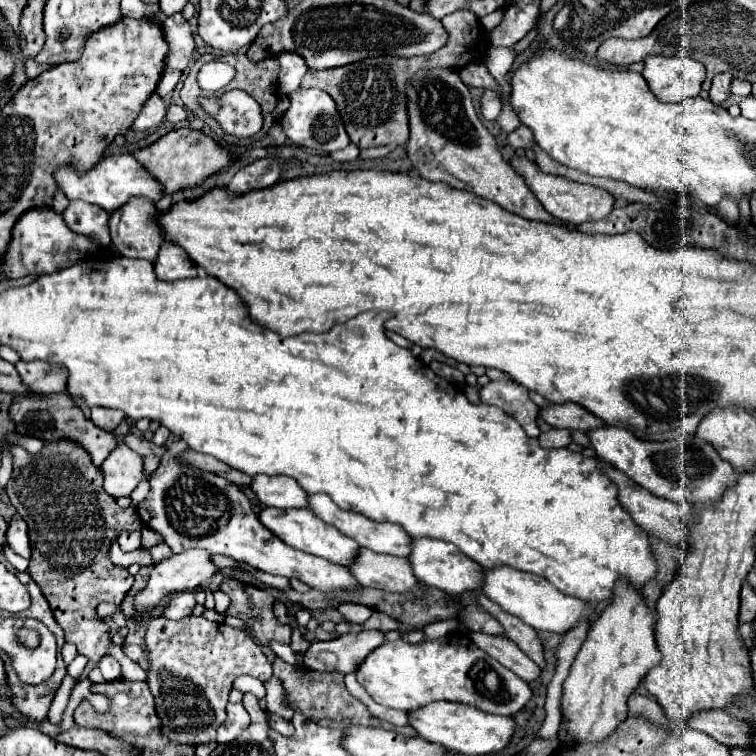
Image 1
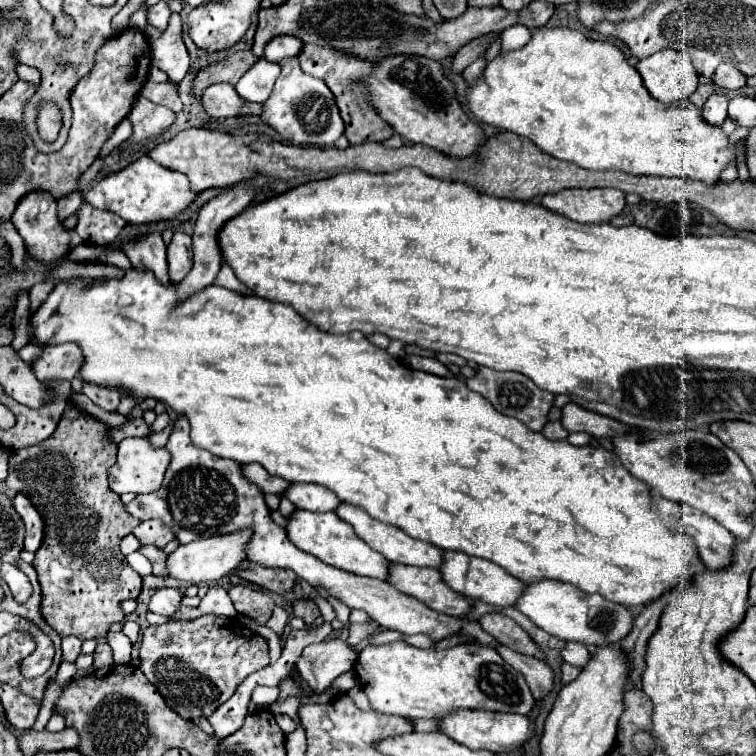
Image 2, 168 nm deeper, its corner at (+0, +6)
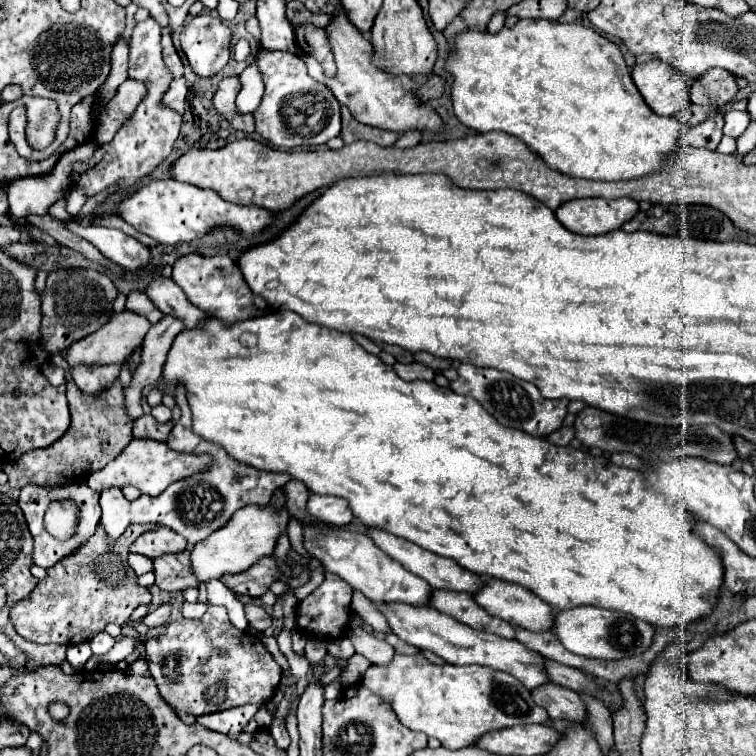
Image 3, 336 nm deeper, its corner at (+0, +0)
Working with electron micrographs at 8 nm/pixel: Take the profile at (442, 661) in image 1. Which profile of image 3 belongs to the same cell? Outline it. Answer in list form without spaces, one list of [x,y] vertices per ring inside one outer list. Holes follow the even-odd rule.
[[[421,652],[411,656],[395,654],[385,666],[371,664],[361,684],[377,694],[381,702],[387,702],[401,724],[439,738],[441,744],[451,750],[471,746],[477,736],[491,730],[515,724],[543,724],[549,718],[515,676],[477,664],[435,666]]]

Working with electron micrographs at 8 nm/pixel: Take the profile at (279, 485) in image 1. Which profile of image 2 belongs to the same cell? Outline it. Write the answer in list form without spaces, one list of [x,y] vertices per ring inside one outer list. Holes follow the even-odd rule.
[[[291,484],[285,498],[289,498],[297,508],[311,512],[331,512],[341,504],[331,490],[319,484]]]

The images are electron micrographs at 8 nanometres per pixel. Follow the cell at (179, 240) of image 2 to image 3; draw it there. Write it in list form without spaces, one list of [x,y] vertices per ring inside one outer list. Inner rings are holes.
[[[195,252],[183,254],[173,264],[173,276],[171,278],[175,280],[177,286],[181,286],[181,290],[185,292],[185,296],[189,298],[191,304],[201,308],[203,312],[217,314],[225,324],[233,324],[233,322],[261,316],[261,314],[269,312],[267,302],[249,290],[237,264],[229,256],[216,255],[205,258],[205,256],[199,256]]]

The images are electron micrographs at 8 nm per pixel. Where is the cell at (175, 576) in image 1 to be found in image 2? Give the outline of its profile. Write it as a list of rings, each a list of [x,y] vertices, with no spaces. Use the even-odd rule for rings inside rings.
[[[239,530],[237,534],[219,534],[213,538],[199,538],[189,544],[181,544],[167,558],[167,570],[171,578],[185,580],[191,584],[207,584],[231,574],[245,558],[245,542],[249,542],[249,530]]]

